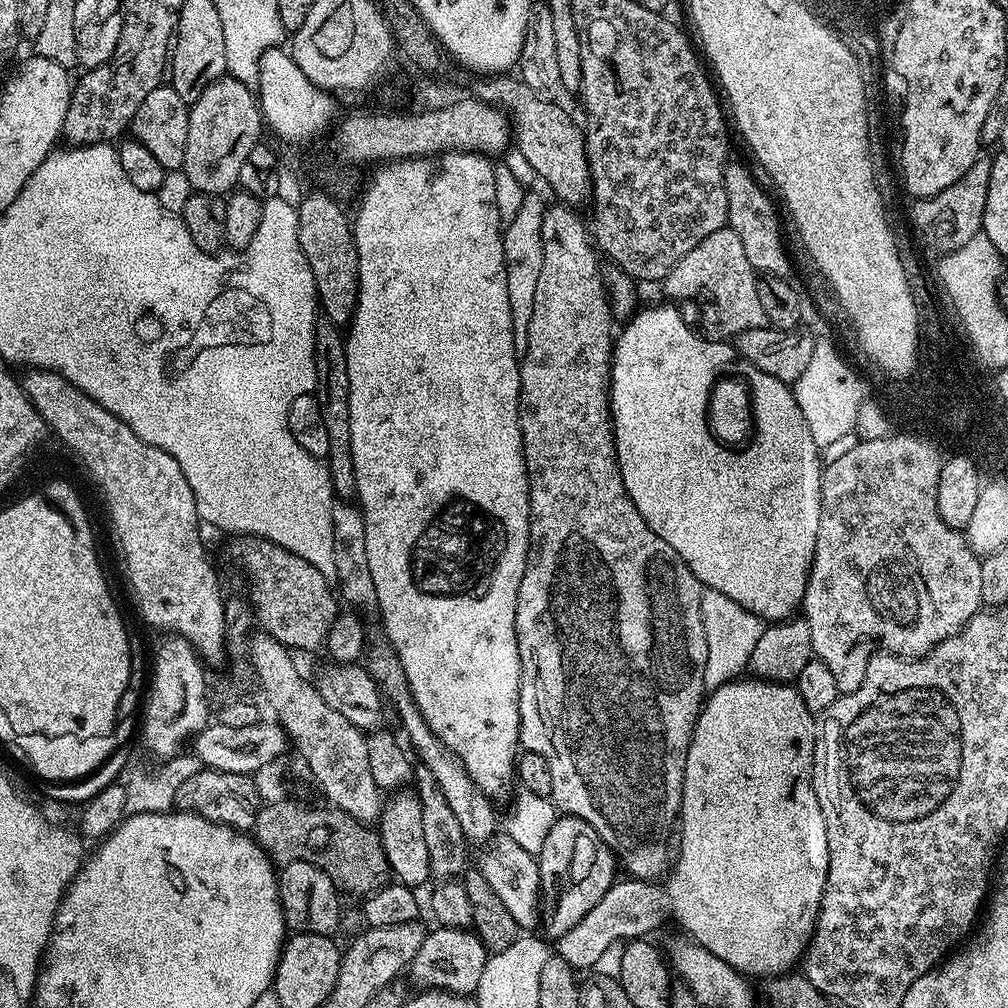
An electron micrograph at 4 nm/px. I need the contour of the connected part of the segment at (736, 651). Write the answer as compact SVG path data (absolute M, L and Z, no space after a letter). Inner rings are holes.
M713 588L703 589L700 609L702 630L706 638L704 686L705 689L711 690L737 679L747 669L750 653L754 650L758 638L762 638L766 624L750 610L738 606L734 598L726 598L726 594Z

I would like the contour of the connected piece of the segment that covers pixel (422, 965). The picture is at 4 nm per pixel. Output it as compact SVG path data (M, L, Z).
M433 927L425 935L422 946L418 946L418 952L414 954L412 963L408 965L407 975L412 975L412 980L420 990L435 990L437 992L453 992L463 996L472 996L476 991L478 982L481 981L482 970L485 969L490 955L487 946L481 942L475 931L467 928L441 928Z

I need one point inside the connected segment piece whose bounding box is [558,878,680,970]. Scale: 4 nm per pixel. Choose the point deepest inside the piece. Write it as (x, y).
(627, 911)

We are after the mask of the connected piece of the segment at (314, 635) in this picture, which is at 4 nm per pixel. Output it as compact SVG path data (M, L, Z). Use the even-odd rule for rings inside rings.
M241 535L233 540L236 541L232 544L232 556L248 575L248 588L252 591L252 604L260 619L259 627L290 650L321 647L340 613L340 602L331 581L310 562L261 536Z

